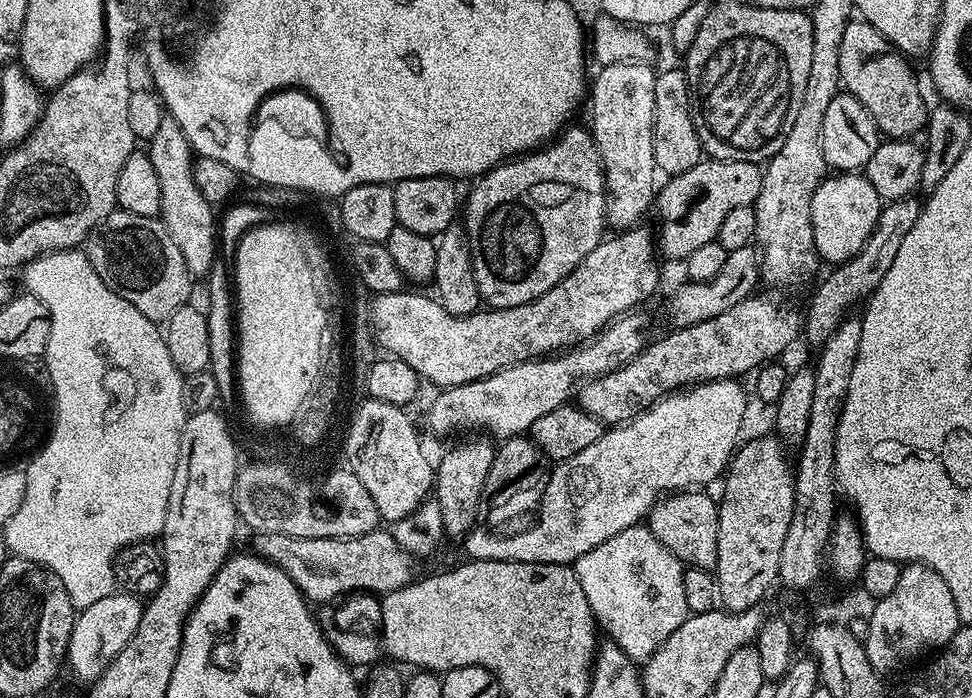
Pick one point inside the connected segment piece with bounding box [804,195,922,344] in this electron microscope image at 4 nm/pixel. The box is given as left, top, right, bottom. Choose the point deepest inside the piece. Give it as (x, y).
(855, 279)

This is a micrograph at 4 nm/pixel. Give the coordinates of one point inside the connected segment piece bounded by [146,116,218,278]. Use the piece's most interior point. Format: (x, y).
(189, 218)

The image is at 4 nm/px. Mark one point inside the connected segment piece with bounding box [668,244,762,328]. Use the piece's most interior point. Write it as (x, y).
(695, 301)

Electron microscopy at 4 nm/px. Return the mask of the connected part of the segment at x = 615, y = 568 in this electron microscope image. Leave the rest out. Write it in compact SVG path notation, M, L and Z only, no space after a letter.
M643 523L630 526L626 530L622 530L622 534L614 534L614 538L606 538L606 542L602 542L602 546L594 546L594 550L590 550L586 554L582 554L582 558L578 558L575 562L576 577L582 586L582 594L586 594L586 602L590 602L590 610L592 615L596 617L599 627L604 628L607 639L614 641L619 648L626 653L631 660L643 662L649 660L654 654L654 650L658 650L658 646L662 642L666 642L666 638L670 638L670 634L674 634L674 630L678 630L678 626L682 626L682 622L690 614L686 606L686 586L684 585L684 569L685 565L674 554L670 554L670 550L666 546L662 546L662 542L658 542L658 538L654 538L654 534Z

